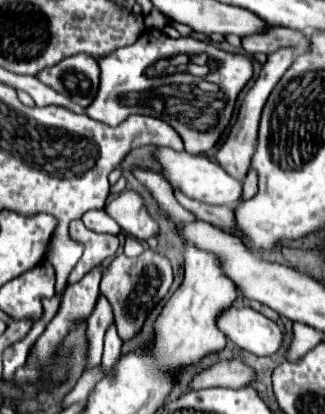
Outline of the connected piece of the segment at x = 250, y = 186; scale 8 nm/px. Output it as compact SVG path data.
M250 168L248 174L246 174L246 180L244 180L244 196L242 196L240 202L250 200L256 192L258 192L258 176L256 176L256 170Z

